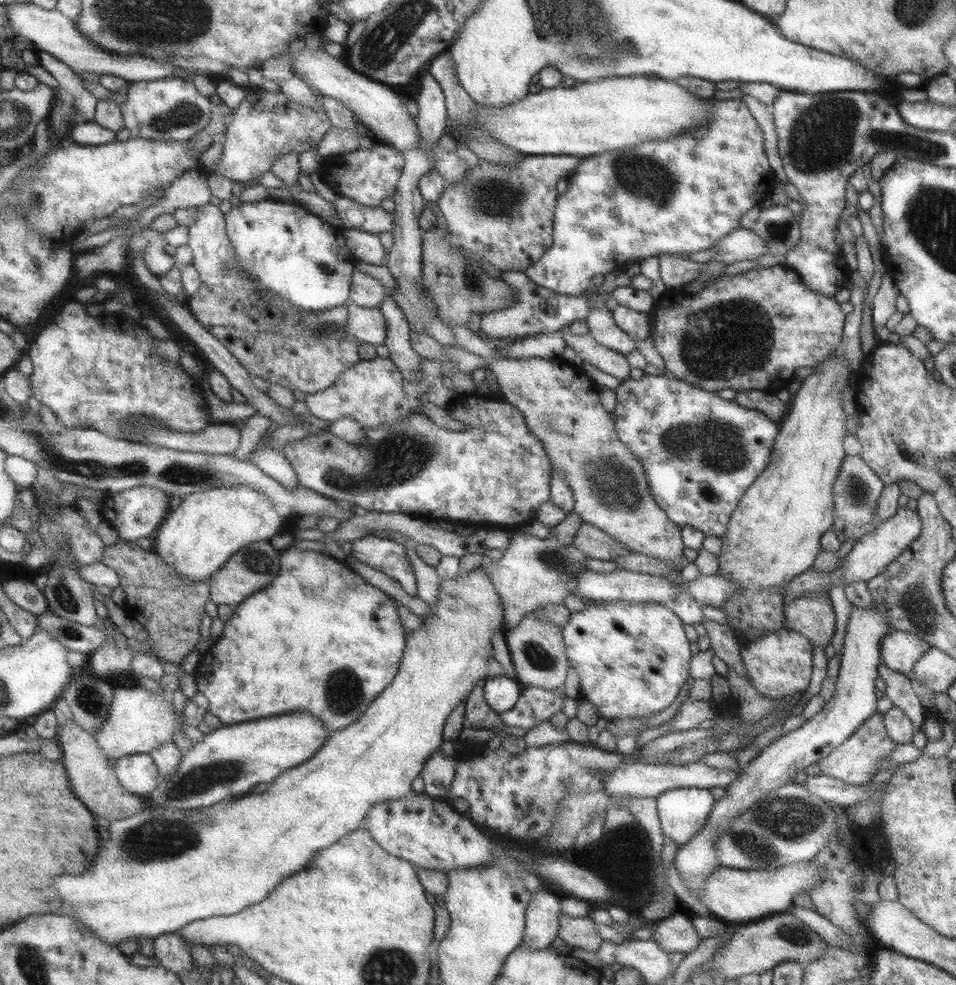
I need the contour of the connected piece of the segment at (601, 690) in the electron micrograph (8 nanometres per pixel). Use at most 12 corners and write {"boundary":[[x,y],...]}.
{"boundary":[[666,604],[584,606],[563,631],[599,718],[645,718],[691,679]]}

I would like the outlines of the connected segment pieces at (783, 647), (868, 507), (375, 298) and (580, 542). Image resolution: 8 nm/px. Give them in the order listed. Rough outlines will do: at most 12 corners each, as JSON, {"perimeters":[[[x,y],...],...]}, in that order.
{"perimeters":[[[785,627],[742,645],[762,696],[805,692],[814,645]],[[846,455],[834,483],[835,528],[868,528],[885,484]],[[353,272],[350,302],[380,307],[387,288],[369,274]],[[586,521],[573,544],[587,558],[612,561],[632,553]]]}

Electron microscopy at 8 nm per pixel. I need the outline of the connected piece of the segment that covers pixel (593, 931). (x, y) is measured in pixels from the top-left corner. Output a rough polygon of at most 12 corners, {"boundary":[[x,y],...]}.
{"boundary":[[561,914],[559,937],[596,952],[603,943],[589,917]]}

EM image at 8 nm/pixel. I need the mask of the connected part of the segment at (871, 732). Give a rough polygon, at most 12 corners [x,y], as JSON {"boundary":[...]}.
{"boundary":[[885,715],[867,718],[817,762],[826,776],[866,785],[899,744]]}

